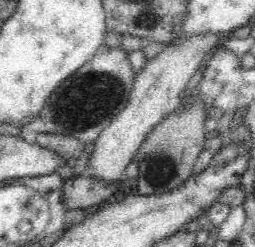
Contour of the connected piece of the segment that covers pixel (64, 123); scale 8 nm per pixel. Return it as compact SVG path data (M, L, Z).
M103 44L90 62L68 76L51 93L42 111L23 125L39 133L70 134L83 143L95 142L101 131L118 114L118 110L127 104L134 87L135 75L128 53L123 48Z

